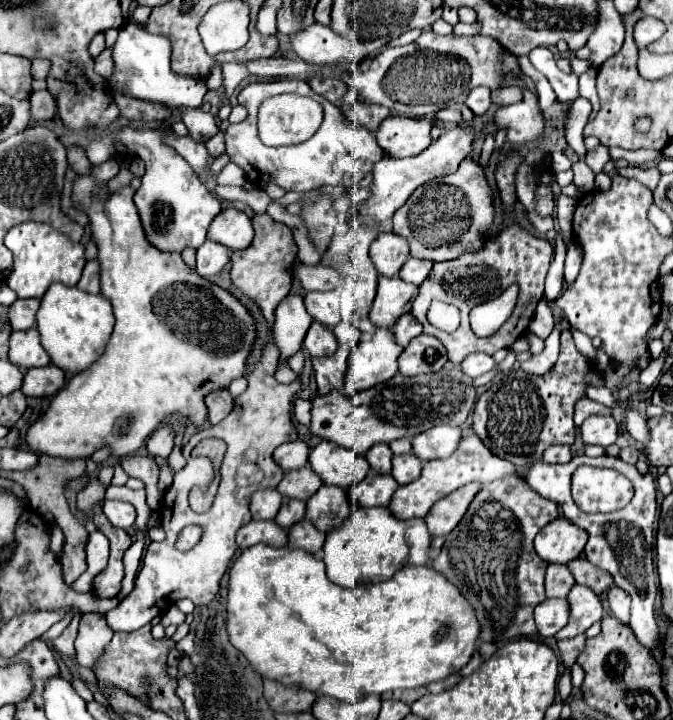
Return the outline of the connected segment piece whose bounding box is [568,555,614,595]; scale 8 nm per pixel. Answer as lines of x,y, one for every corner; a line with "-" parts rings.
584,555
578,557
576,561
570,561
568,563
568,569
572,571
576,583
582,583
582,585
588,585
592,591
596,591
598,595
604,593
608,587
614,585
612,577
608,577
608,573
596,565
592,565

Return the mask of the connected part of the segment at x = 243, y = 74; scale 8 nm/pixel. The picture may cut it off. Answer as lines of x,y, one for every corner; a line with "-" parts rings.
224,63
222,65
222,79
224,79
224,89
227,97
230,97
234,91
236,91
236,87
242,83
242,81
246,81
248,79
248,69
246,69
246,65
240,65
240,63

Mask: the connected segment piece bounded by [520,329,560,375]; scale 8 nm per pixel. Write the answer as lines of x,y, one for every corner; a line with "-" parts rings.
554,329
546,339
544,351
540,355
534,355
530,361
522,363
520,365
522,371
526,371
530,375
544,375
546,369
550,369
558,359
558,339
560,339
560,331

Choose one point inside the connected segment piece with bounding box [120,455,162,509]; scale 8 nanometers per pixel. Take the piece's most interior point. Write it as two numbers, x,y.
144,467

